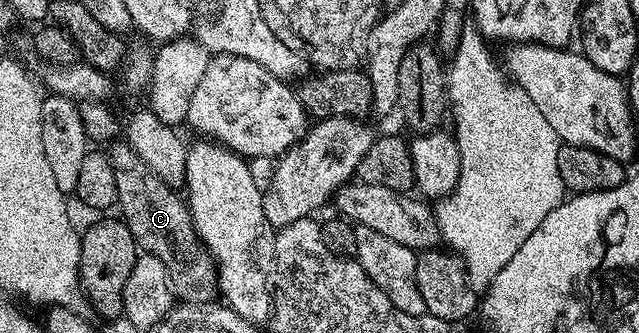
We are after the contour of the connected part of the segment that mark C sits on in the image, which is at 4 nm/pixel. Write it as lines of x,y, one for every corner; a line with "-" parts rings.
115,140
106,147
105,155
111,162
116,180
116,203
121,221
135,238
135,245
142,253
157,256
171,277
171,289
176,299
191,304
203,304
220,293
219,267
199,239
187,203
174,189
154,174
141,160
141,156
126,140

